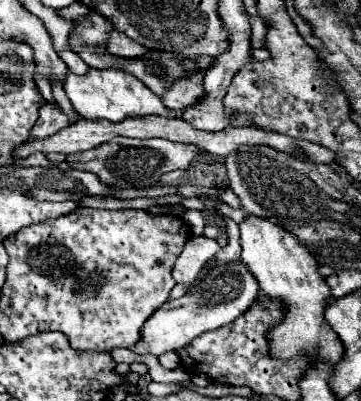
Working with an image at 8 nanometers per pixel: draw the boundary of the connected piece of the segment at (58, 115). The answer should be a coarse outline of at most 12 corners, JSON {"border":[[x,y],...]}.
{"border":[[46,101],[30,137],[48,137],[70,123],[60,105]]}

